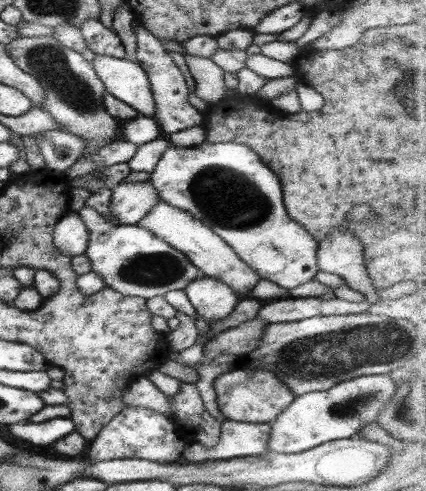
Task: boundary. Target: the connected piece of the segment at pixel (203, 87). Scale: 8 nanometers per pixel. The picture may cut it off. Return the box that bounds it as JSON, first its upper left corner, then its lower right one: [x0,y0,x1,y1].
[184,55,229,104]

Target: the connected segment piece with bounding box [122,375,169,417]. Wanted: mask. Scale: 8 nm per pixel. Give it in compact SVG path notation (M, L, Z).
M137 376L127 385L127 389L122 395L124 407L139 406L140 408L149 408L163 416L168 415L169 406L166 397L157 390L148 378Z

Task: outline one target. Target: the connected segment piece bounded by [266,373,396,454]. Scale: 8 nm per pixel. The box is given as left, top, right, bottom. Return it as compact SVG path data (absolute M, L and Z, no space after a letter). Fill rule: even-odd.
M384 373L357 376L350 378L350 380L339 382L327 390L307 392L302 396L297 396L269 423L271 433L269 433L269 443L266 451L275 452L276 454L298 454L299 452L310 450L323 442L353 438L364 425L374 423L379 412L390 402L395 390L396 385L391 381L391 377Z

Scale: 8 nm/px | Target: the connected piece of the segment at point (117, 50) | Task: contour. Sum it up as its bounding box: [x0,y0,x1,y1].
[78,17,125,58]

